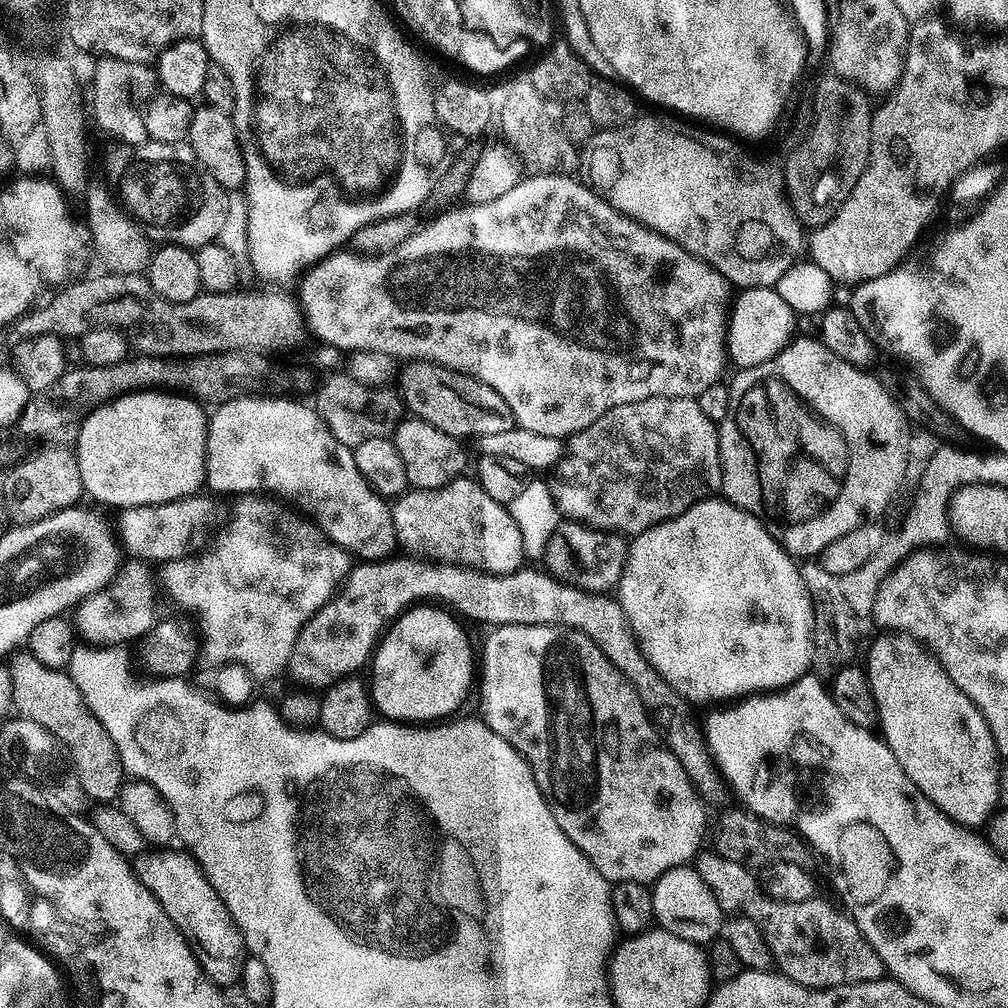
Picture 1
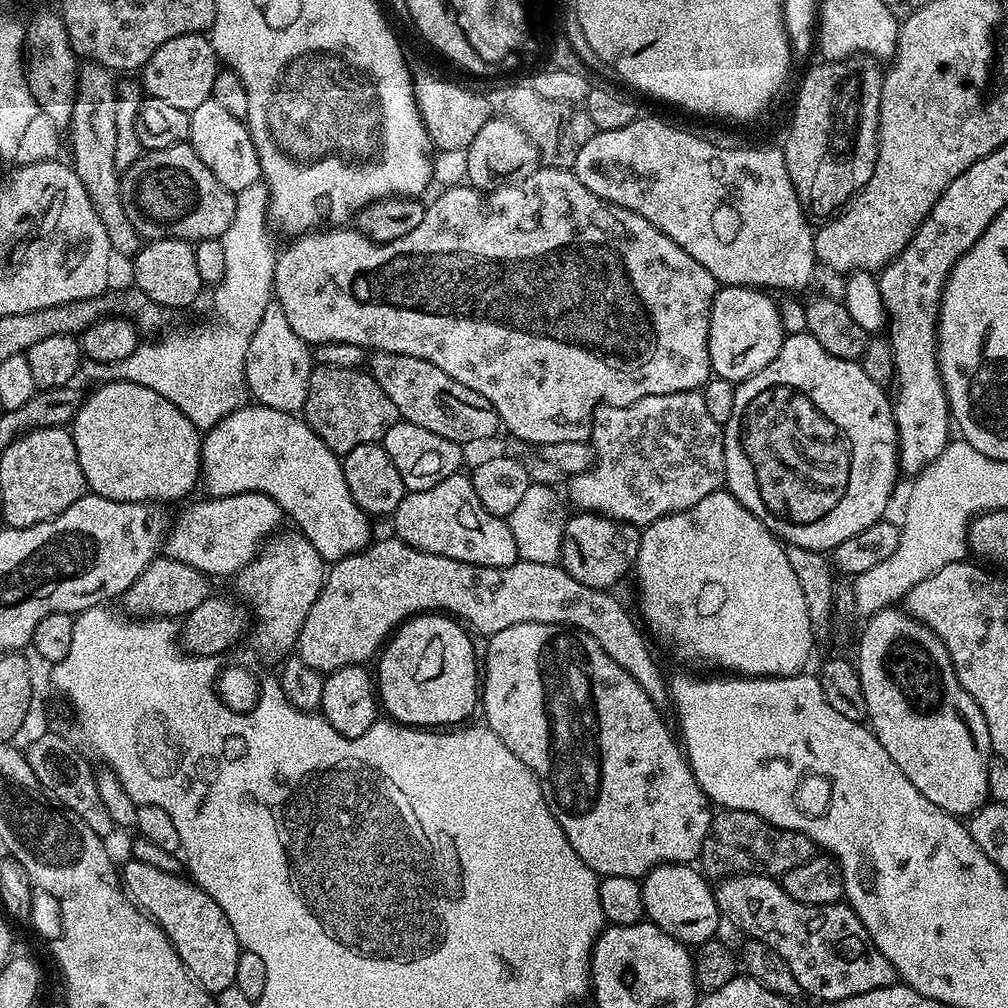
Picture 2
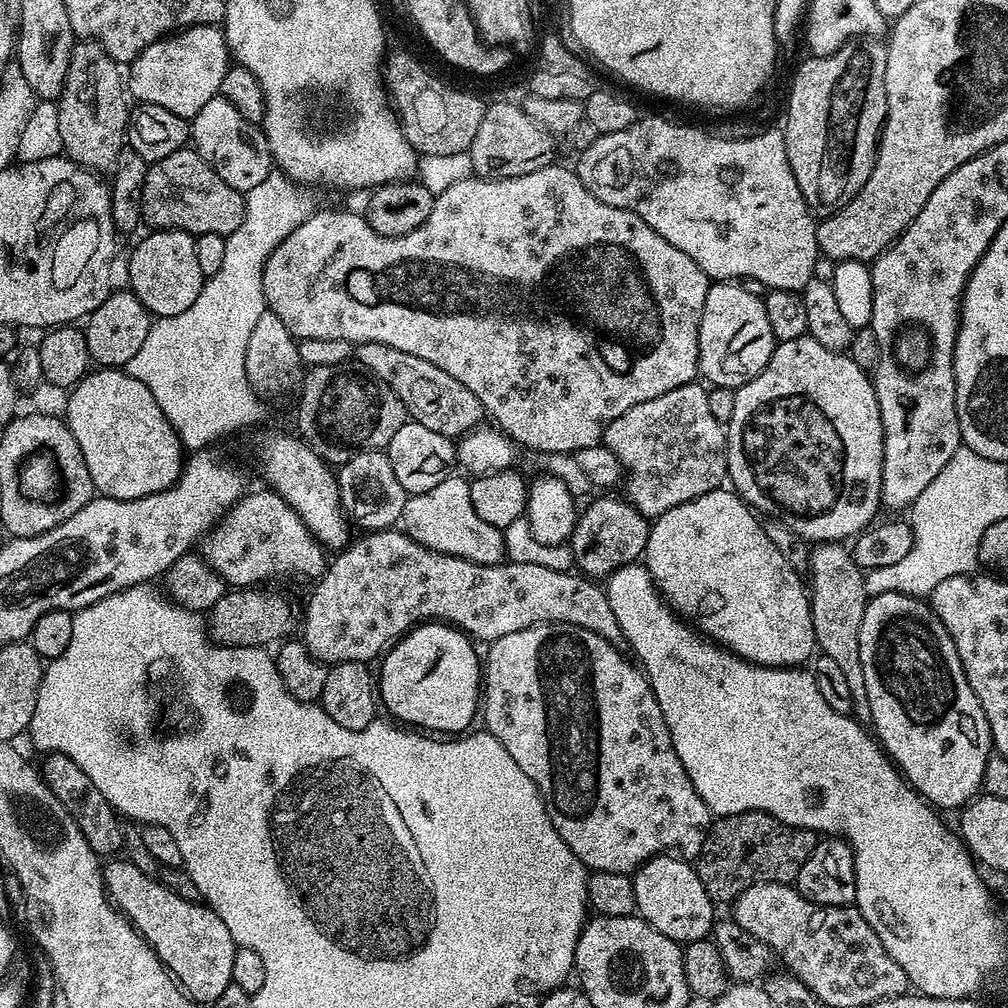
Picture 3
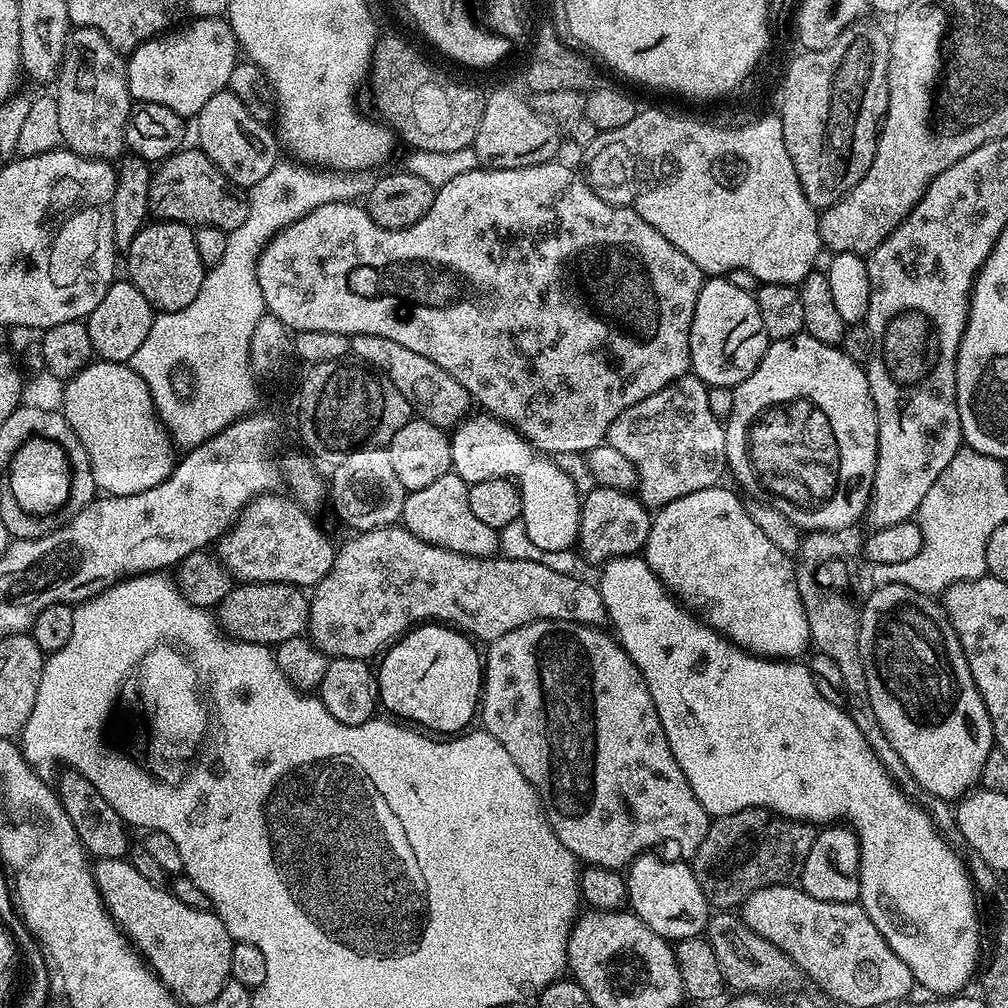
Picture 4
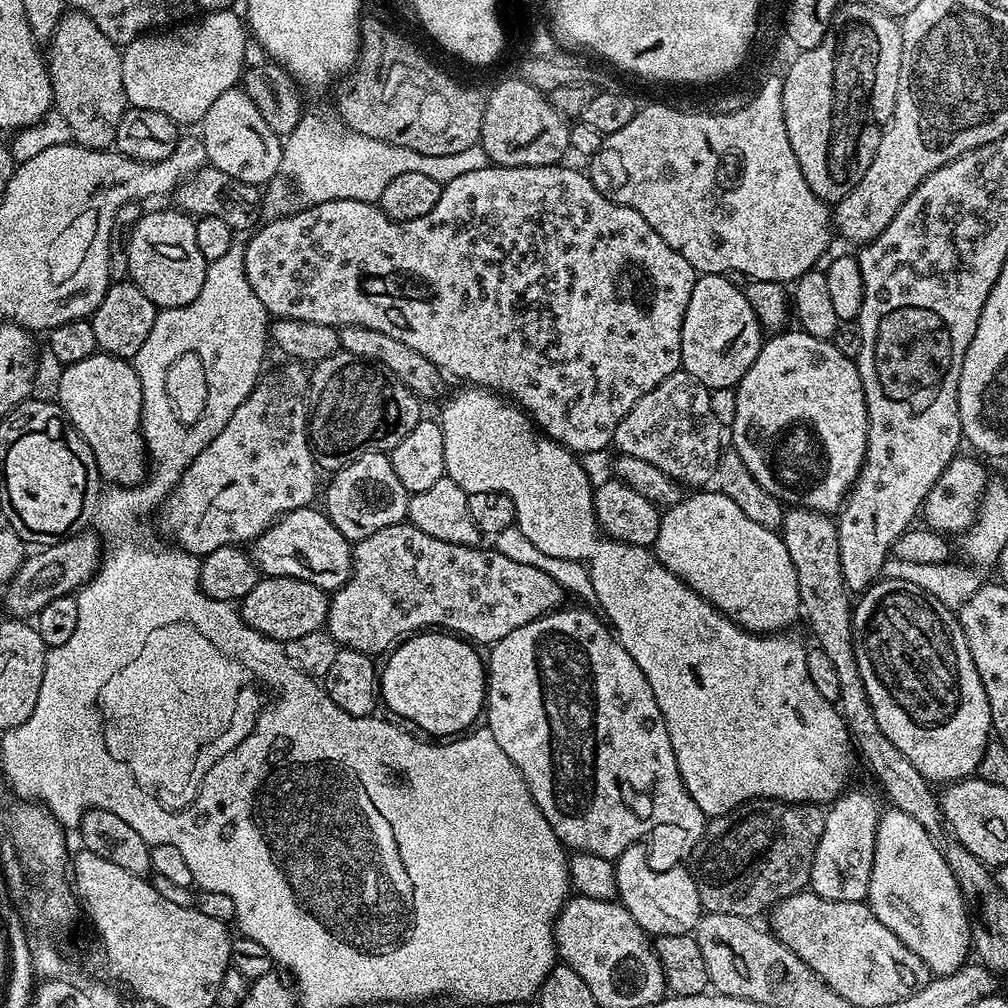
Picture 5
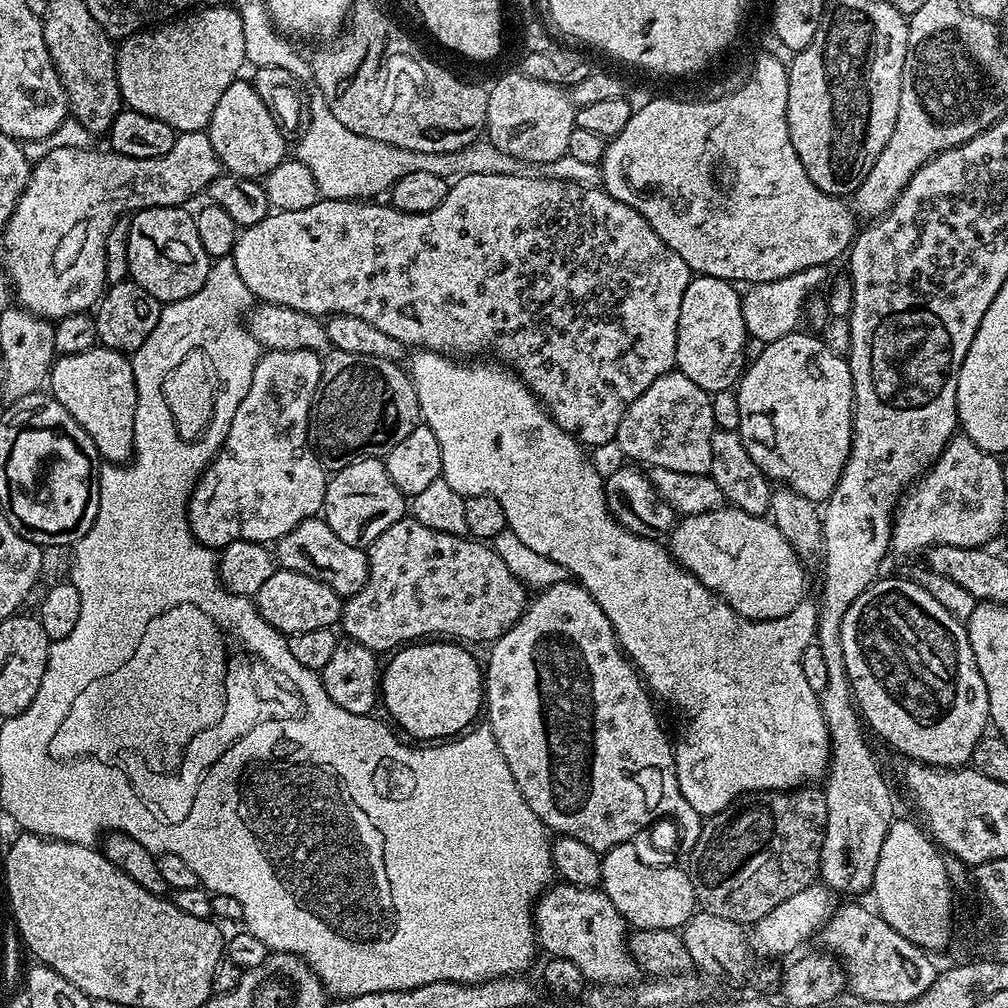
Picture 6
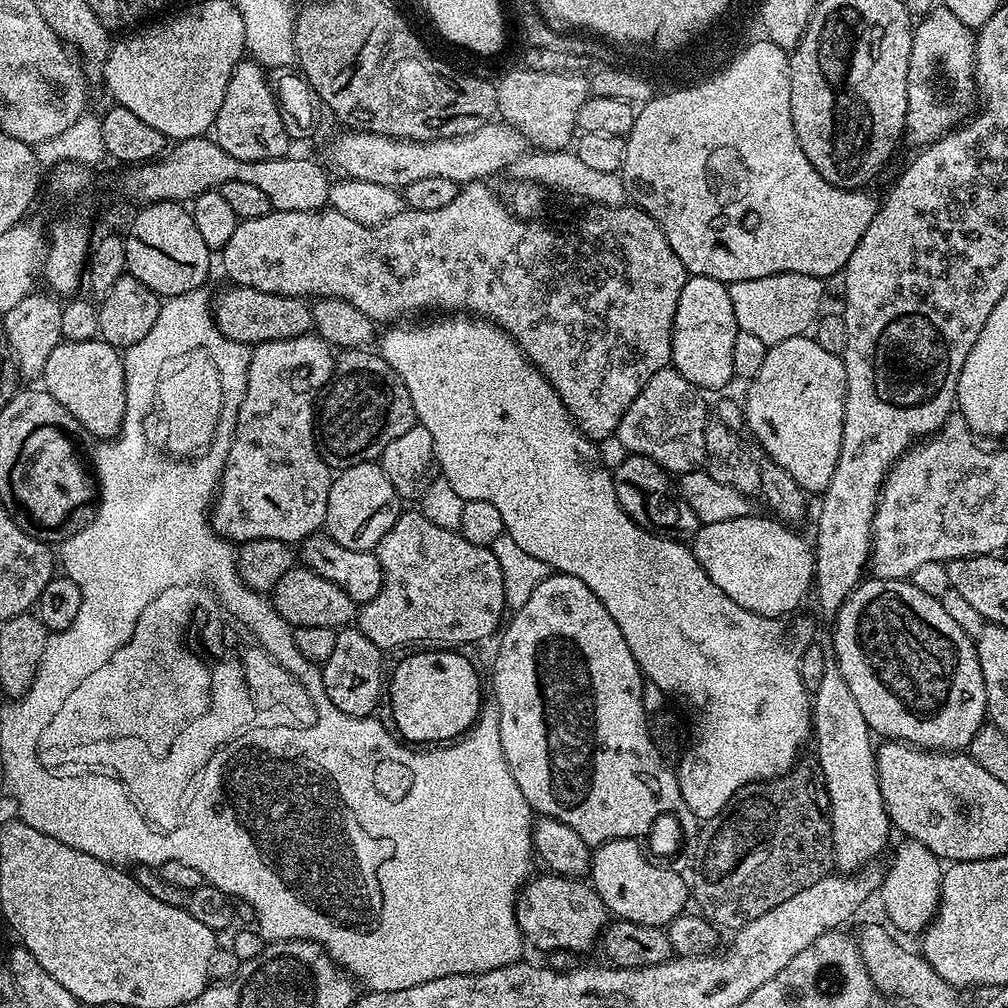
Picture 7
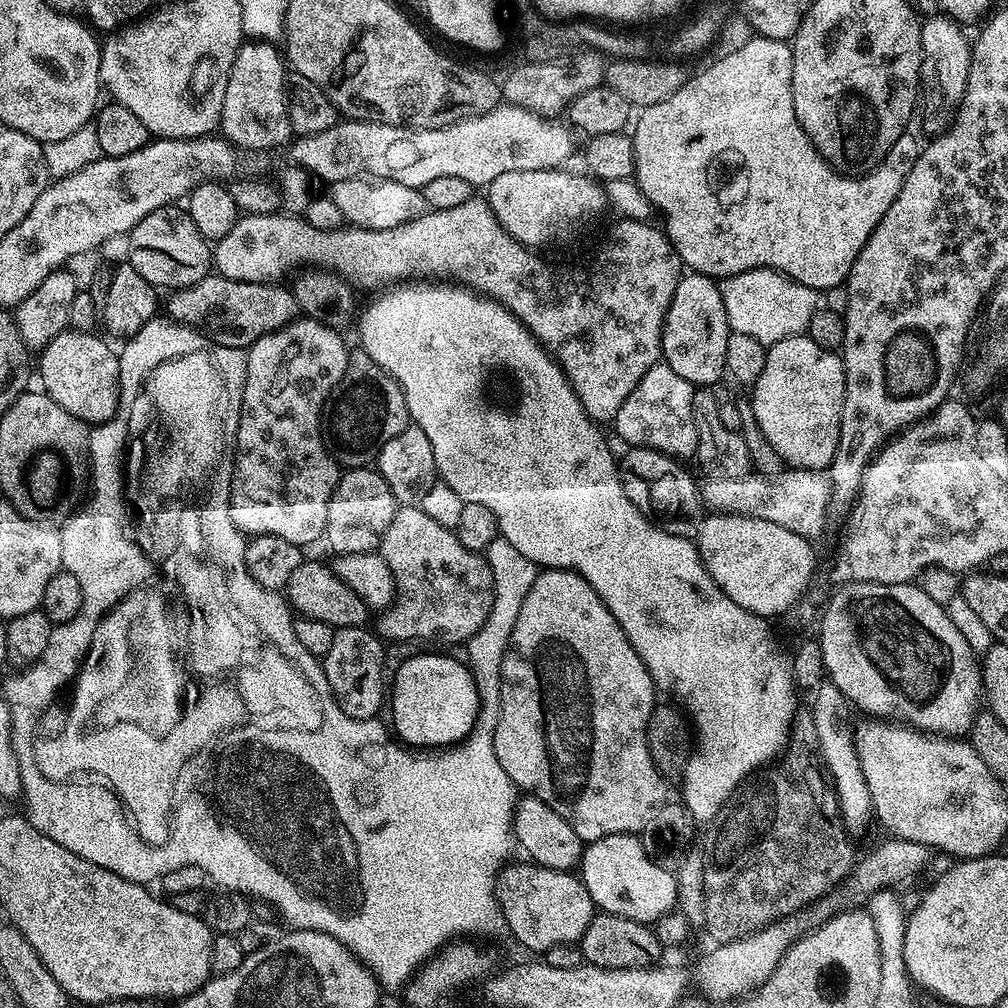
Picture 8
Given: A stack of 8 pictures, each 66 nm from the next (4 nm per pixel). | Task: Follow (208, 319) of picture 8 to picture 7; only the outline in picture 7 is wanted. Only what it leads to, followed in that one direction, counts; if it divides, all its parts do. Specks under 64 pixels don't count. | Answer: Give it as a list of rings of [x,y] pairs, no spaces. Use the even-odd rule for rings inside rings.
[[[228,286],[219,297],[215,297],[212,316],[216,319],[218,330],[234,342],[255,346],[309,335],[313,331],[312,306],[307,299],[299,296],[266,294],[262,290]]]

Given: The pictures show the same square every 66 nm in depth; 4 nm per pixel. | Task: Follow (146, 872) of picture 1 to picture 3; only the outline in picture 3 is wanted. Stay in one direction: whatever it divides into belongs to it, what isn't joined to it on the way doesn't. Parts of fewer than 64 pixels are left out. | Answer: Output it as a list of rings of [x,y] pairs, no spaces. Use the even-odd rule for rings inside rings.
[[[120,858],[109,859],[102,868],[104,889],[109,900],[136,927],[140,937],[152,947],[188,997],[197,1005],[212,1005],[218,994],[222,994],[222,990],[232,983],[234,954],[238,945],[234,938],[230,938],[226,922],[222,922],[222,918],[218,918],[218,914],[207,904],[195,899],[187,900],[155,875],[147,876],[136,865],[139,863],[128,858],[116,859]]]

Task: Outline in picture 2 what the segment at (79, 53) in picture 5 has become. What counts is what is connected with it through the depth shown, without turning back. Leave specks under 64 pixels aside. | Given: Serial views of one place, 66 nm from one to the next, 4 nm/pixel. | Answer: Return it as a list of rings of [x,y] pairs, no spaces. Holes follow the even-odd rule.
[[[95,62],[79,65],[76,73],[74,114],[67,127],[67,131],[72,132],[70,166],[76,171],[78,178],[82,178],[86,194],[90,194],[90,202],[94,202],[94,210],[98,218],[102,218],[102,226],[106,226],[113,253],[117,257],[132,258],[140,251],[142,238],[134,230],[124,204],[120,201],[120,176],[114,166],[114,146],[117,145],[115,100],[118,84],[116,80],[112,81],[112,76],[109,69]]]

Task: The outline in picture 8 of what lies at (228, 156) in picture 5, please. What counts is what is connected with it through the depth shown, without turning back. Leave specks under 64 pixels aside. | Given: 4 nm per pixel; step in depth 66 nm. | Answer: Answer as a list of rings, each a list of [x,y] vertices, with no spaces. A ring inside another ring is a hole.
[[[245,42],[234,58],[234,66],[226,82],[226,98],[222,98],[219,131],[223,139],[237,149],[268,152],[284,143],[285,147],[293,139],[292,123],[288,117],[290,100],[284,97],[286,64],[275,48],[270,42]]]

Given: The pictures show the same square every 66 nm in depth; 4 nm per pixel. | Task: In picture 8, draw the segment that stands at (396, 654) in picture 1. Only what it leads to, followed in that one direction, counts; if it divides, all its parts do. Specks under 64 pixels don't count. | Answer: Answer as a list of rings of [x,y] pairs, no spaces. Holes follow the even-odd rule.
[[[428,652],[425,656],[412,656],[400,664],[396,677],[390,680],[390,708],[392,704],[392,724],[395,735],[405,745],[416,750],[440,750],[445,746],[459,744],[474,726],[480,709],[480,689],[474,682],[472,672],[463,659],[439,656]]]

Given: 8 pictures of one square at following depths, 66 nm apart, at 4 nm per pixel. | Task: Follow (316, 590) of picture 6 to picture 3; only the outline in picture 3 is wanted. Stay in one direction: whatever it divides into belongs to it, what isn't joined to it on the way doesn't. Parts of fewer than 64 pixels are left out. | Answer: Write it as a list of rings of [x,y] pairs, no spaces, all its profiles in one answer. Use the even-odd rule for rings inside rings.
[[[256,586],[228,590],[222,598],[218,598],[218,602],[214,602],[206,620],[206,631],[212,643],[223,648],[264,648],[291,637],[295,628],[297,631],[298,612],[292,609],[291,602],[276,592],[267,596],[260,590]]]

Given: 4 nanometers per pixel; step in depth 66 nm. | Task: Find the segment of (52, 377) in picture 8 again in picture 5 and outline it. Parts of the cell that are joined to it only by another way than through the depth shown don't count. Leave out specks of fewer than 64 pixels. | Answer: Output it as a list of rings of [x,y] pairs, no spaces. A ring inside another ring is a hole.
[[[97,354],[69,364],[61,372],[64,373],[56,384],[55,399],[74,430],[78,430],[86,446],[90,446],[101,477],[109,485],[121,488],[144,483],[146,445],[140,428],[142,386],[136,369],[117,356]]]

